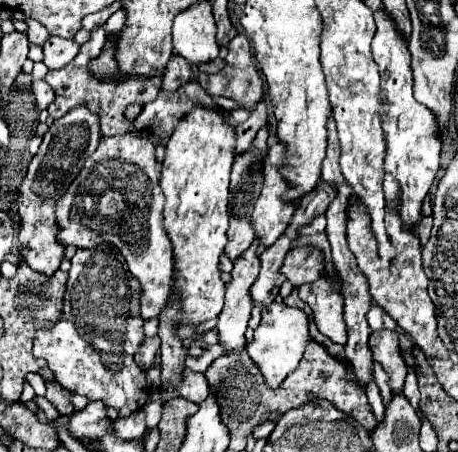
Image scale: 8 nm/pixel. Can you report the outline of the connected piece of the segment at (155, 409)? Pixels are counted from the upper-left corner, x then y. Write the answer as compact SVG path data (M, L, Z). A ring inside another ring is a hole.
M154 390L150 394L150 400L146 402L146 408L142 408L142 410L146 414L146 426L154 428L160 422L160 414L162 414L162 400L160 400L158 390Z

